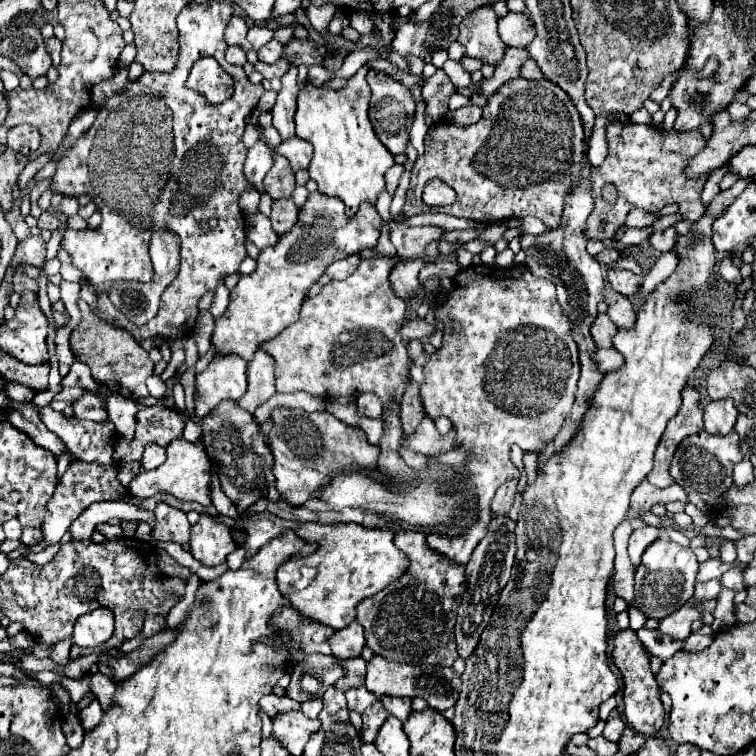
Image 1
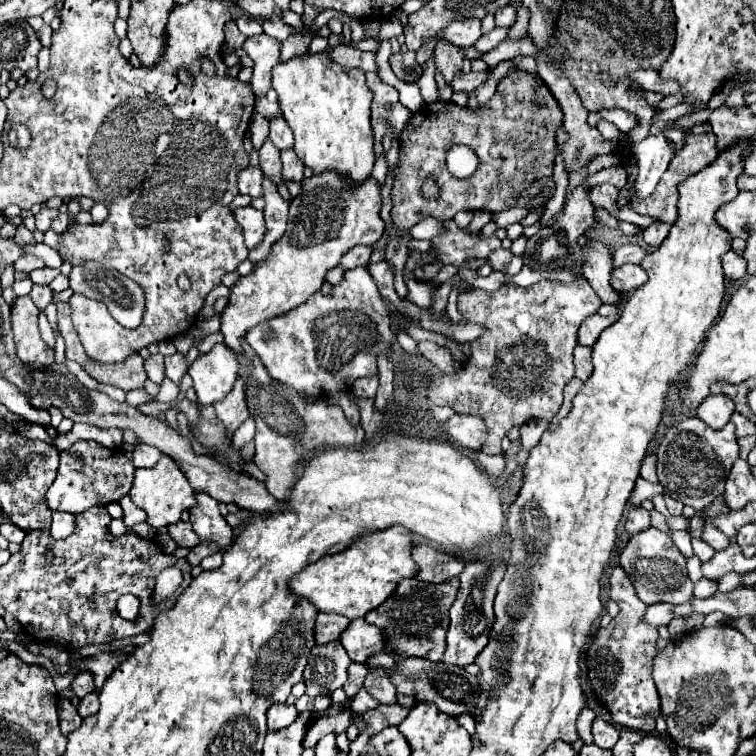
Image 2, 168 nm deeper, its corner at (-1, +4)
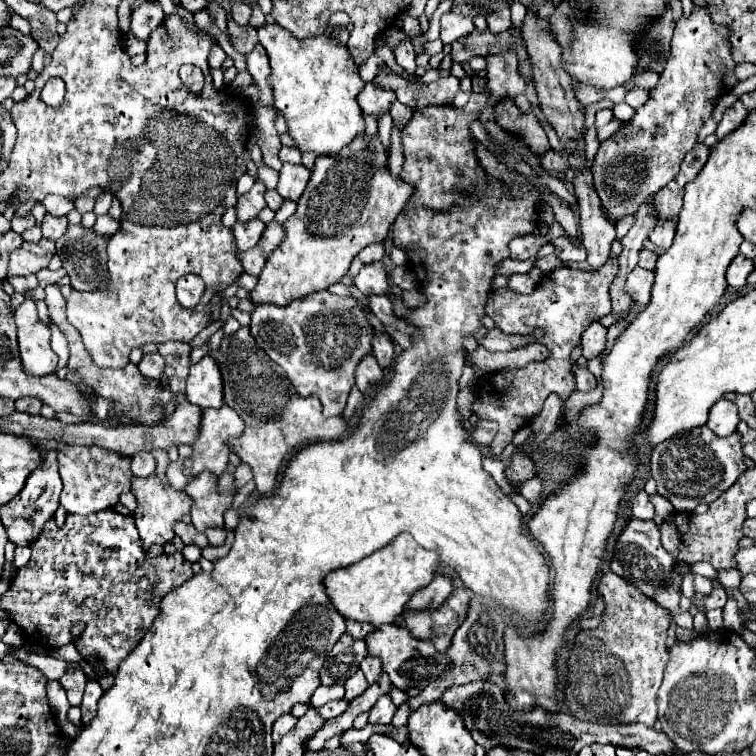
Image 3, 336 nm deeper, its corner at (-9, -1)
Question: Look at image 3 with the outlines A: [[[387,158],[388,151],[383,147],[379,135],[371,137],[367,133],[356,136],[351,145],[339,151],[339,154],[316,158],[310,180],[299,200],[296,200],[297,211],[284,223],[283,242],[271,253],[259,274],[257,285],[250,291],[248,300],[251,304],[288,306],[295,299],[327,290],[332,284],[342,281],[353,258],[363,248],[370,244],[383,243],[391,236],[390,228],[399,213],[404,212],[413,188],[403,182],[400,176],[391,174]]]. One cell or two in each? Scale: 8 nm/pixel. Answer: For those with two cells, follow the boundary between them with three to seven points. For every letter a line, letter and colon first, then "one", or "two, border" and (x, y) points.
A: one

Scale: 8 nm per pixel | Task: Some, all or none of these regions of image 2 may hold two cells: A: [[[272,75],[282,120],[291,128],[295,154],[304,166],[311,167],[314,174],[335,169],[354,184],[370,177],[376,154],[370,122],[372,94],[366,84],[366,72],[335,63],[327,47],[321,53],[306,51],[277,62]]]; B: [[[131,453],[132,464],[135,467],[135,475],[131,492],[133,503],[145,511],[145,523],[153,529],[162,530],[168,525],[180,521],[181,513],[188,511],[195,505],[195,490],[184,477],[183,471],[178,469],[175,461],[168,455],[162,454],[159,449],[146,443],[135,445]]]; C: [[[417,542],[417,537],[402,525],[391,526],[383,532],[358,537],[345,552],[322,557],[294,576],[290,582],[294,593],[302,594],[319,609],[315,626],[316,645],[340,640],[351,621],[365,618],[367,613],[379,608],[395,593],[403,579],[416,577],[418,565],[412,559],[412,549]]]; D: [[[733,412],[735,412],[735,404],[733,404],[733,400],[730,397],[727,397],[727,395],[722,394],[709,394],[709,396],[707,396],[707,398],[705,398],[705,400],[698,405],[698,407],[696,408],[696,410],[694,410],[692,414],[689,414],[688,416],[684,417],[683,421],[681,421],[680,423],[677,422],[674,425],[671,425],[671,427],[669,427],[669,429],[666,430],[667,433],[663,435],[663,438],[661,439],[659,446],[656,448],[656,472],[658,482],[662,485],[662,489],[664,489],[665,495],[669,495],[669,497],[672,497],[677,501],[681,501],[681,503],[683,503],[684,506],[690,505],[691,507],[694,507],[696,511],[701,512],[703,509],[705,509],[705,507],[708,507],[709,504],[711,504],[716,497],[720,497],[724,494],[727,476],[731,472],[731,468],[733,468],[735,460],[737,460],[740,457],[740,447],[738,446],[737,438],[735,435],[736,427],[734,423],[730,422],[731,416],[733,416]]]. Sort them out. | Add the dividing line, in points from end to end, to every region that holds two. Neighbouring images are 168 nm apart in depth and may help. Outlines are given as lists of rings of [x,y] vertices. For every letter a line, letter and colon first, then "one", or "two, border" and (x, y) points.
A: one
B: two, border (162, 454), (153, 465), (146, 468), (135, 468)
C: two, border (319, 612), (342, 614), (351, 620)
D: two, border (691, 414), (698, 416), (714, 429), (721, 428), (729, 422)

